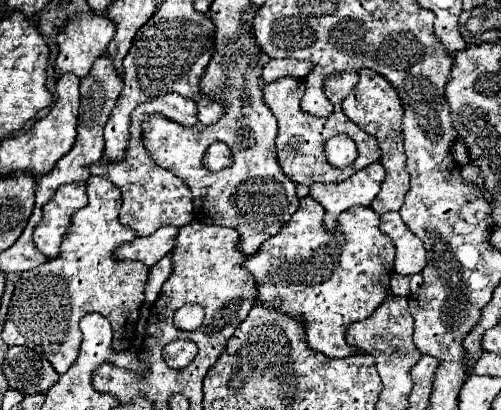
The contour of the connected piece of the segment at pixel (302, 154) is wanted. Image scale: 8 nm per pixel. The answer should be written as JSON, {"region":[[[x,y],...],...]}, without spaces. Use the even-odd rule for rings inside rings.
{"region":[[[344,72],[344,74],[332,74],[330,80],[326,80],[326,96],[334,106],[332,116],[328,118],[318,118],[318,116],[310,116],[306,112],[302,112],[300,102],[304,96],[304,80],[302,78],[278,78],[270,84],[264,86],[264,98],[266,104],[270,106],[270,110],[274,112],[276,120],[278,120],[278,138],[276,138],[276,150],[278,150],[278,162],[282,166],[282,172],[296,184],[314,184],[314,182],[326,182],[326,184],[336,184],[336,182],[344,182],[348,180],[354,172],[366,168],[368,164],[376,162],[380,158],[380,148],[376,144],[376,138],[362,132],[350,118],[346,118],[346,114],[342,112],[342,100],[348,96],[348,92],[358,84],[358,72]],[[334,134],[348,134],[356,146],[358,146],[358,158],[346,166],[346,168],[332,168],[326,162],[324,156],[324,142],[328,138],[332,138]]]}

